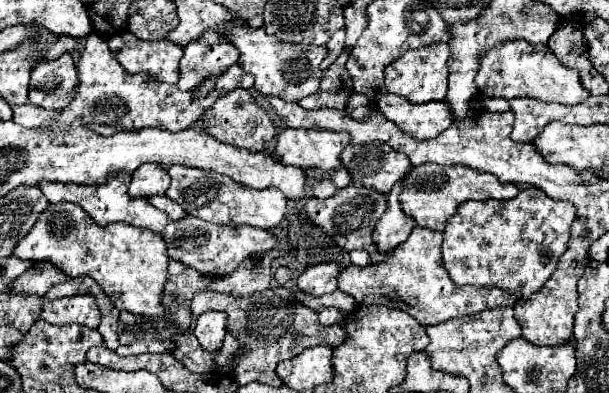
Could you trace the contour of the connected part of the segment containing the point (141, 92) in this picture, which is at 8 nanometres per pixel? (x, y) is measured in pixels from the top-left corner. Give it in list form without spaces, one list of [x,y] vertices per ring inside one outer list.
[[[95,32],[87,36],[85,48],[77,64],[77,80],[79,80],[77,94],[61,110],[59,122],[63,126],[71,126],[77,118],[81,118],[83,124],[99,136],[107,136],[107,128],[117,132],[121,130],[121,126],[123,130],[141,130],[149,126],[159,126],[171,132],[181,132],[189,128],[193,122],[197,122],[203,116],[205,108],[211,108],[217,98],[237,88],[249,90],[254,84],[254,76],[241,70],[239,64],[235,64],[217,78],[213,90],[207,96],[181,92],[175,84],[161,84],[145,72],[139,74],[125,72],[121,64],[115,60],[113,52],[109,52],[107,42],[99,38]]]

